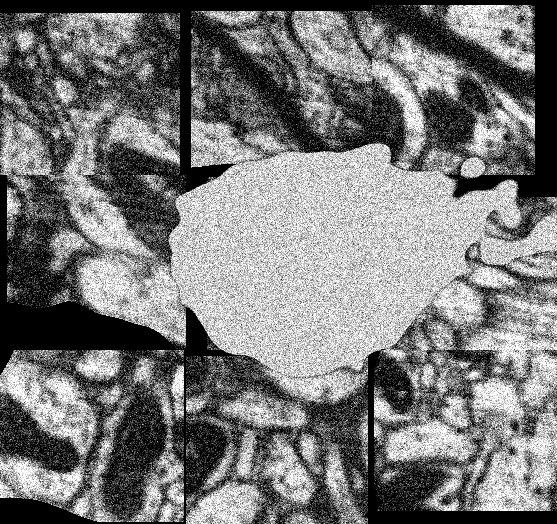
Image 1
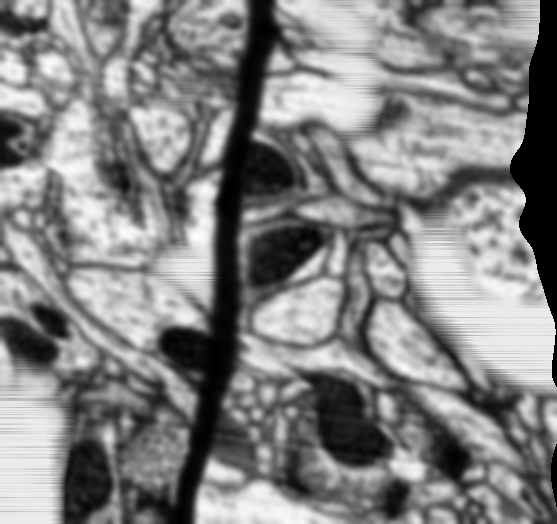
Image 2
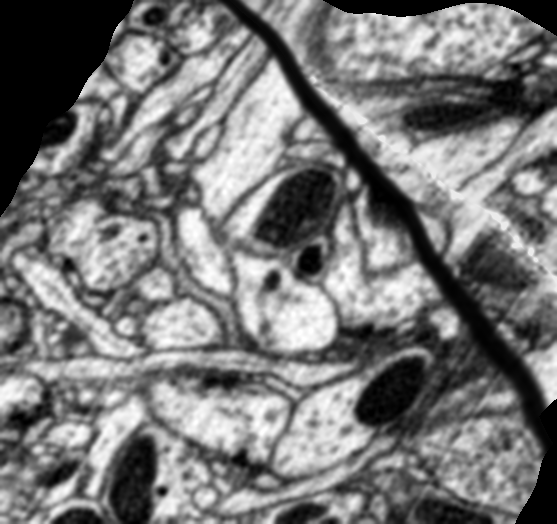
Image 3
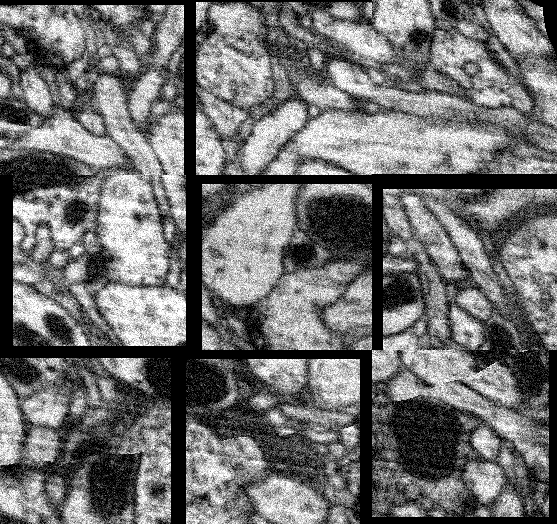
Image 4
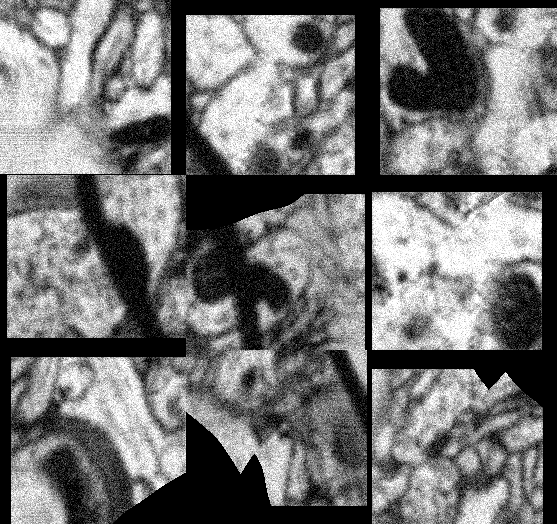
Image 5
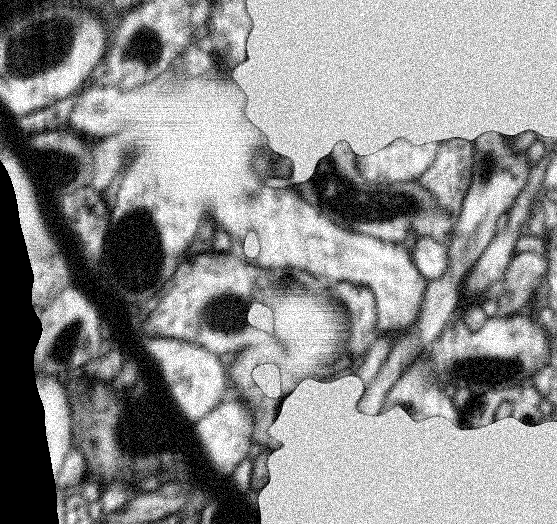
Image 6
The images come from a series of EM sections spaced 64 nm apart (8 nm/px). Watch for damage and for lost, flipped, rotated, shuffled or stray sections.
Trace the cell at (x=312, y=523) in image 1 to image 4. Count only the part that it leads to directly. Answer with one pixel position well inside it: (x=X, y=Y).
(x=435, y=353)

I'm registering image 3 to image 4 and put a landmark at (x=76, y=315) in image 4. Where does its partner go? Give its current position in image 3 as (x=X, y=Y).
(x=286, y=497)

